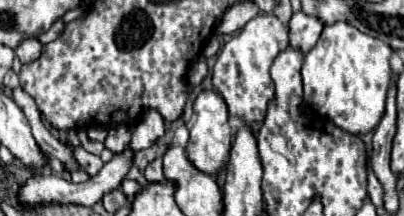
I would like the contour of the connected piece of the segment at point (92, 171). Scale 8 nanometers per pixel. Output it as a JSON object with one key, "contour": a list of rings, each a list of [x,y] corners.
{"contour":[[[68,141],[64,143],[64,145],[68,145],[70,149],[72,149],[72,155],[74,155],[74,159],[76,159],[76,163],[88,173],[88,175],[96,175],[100,169],[102,169],[102,159],[100,157],[96,157],[96,155],[92,155],[92,153],[88,153],[84,147],[72,147]]]}

